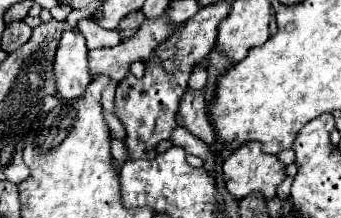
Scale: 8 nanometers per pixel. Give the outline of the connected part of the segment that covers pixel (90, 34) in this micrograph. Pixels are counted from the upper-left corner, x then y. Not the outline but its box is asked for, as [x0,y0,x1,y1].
[79,19,121,49]

